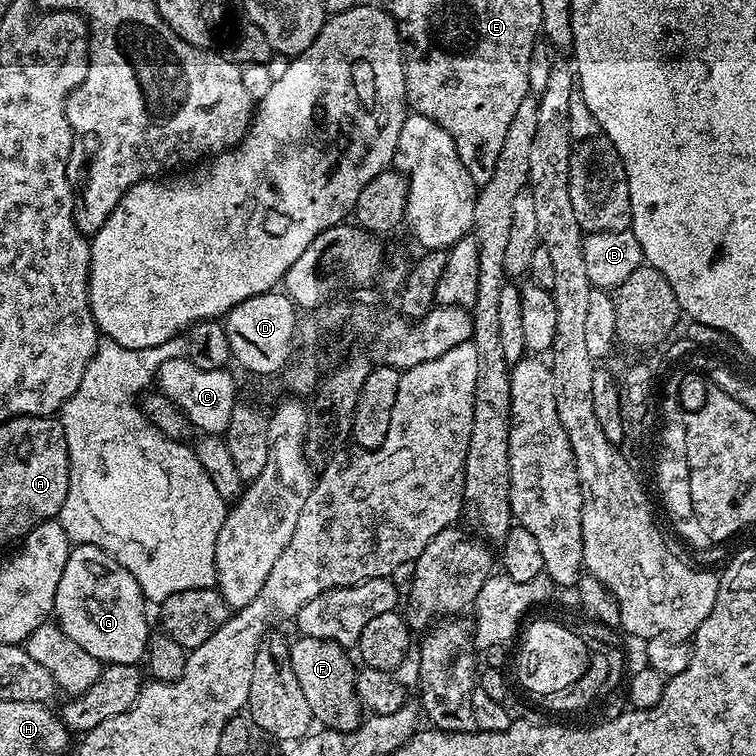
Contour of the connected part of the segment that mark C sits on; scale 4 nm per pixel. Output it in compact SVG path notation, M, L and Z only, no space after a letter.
M178 355L162 362L156 371L155 383L159 391L186 414L193 429L204 434L223 434L230 426L230 416L238 403L236 380L230 373L223 368L199 368L183 355Z

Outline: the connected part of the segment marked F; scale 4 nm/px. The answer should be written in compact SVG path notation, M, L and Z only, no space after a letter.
M297 635L295 639L288 649L288 660L303 693L306 694L313 721L334 731L354 730L362 721L362 705L356 694L357 669L352 668L351 658L344 653L347 652L345 645L302 635Z

